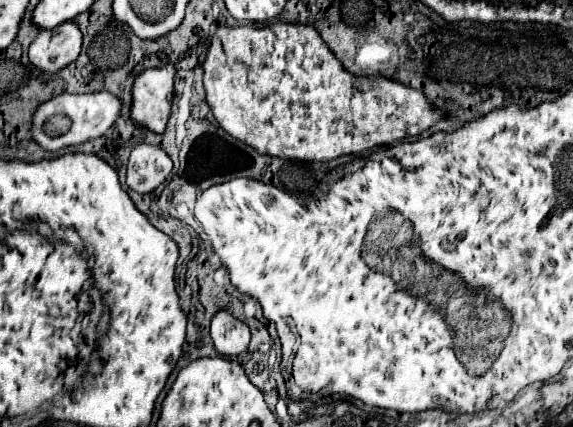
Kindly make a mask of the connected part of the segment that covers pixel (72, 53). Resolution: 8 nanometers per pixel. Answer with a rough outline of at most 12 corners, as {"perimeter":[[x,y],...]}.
{"perimeter":[[75,20],[41,30],[31,64],[57,72],[79,56],[83,34]]}

